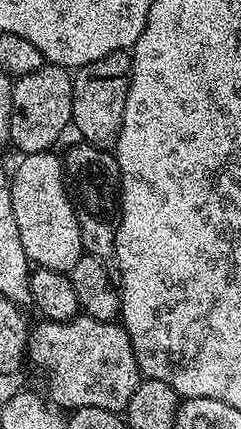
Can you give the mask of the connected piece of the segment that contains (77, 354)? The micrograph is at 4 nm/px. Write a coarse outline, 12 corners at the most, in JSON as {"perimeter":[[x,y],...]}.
{"perimeter":[[43,320],[25,360],[50,403],[122,413],[141,379],[122,323]]}

